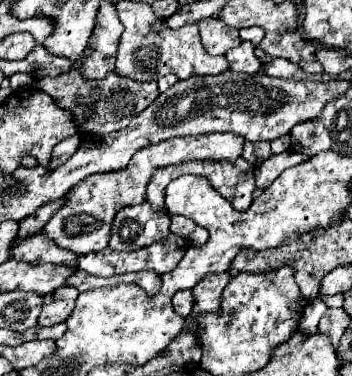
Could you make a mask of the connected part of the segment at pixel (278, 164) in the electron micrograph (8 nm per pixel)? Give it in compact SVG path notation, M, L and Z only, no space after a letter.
M285 151L279 155L271 155L269 159L265 159L257 169L255 169L255 181L257 181L257 189L267 189L285 169L299 165L301 161L309 161L309 157L301 155L301 153L293 153L293 151Z

